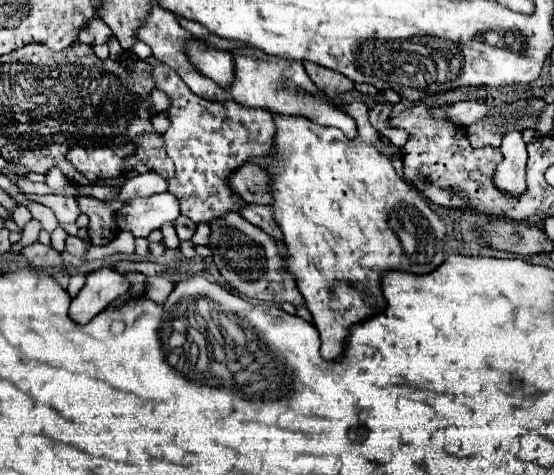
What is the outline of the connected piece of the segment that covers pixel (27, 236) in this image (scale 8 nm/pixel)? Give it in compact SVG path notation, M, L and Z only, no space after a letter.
M31 220L27 226L25 226L25 230L23 230L23 238L21 238L21 246L27 246L29 244L29 240L31 242L35 242L37 240L37 234L39 234L39 222L37 220Z

